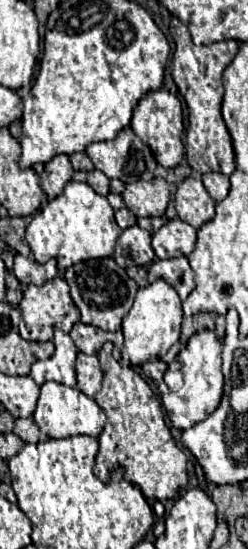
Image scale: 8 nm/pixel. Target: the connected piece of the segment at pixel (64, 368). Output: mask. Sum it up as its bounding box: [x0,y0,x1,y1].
[31,330,77,386]

